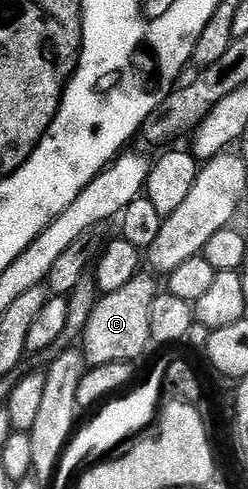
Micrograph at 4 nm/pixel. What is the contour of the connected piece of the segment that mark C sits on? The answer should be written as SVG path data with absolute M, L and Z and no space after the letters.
M148 272L136 274L118 292L103 295L90 312L82 335L82 353L89 367L111 362L135 363L153 345L150 336L150 307L158 293L156 282Z

